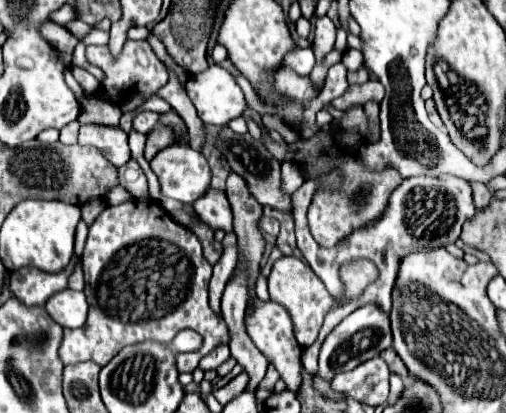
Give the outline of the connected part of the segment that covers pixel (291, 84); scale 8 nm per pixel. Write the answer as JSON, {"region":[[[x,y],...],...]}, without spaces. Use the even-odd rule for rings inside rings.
{"region":[[[282,68],[278,74],[276,74],[276,82],[274,82],[274,88],[288,96],[288,98],[294,98],[294,100],[312,100],[314,96],[318,96],[318,90],[312,86],[310,78],[308,76],[298,76],[294,74],[294,70],[290,68]]]}

